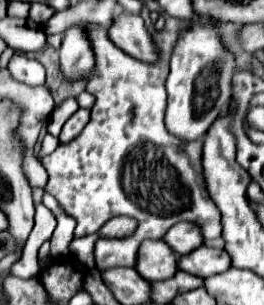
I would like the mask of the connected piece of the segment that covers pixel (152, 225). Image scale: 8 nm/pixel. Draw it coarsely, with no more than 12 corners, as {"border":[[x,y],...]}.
{"border":[[93,30],[91,122],[41,164],[97,234],[99,270],[135,266],[183,220],[221,236],[201,140],[165,126],[169,66]]}

